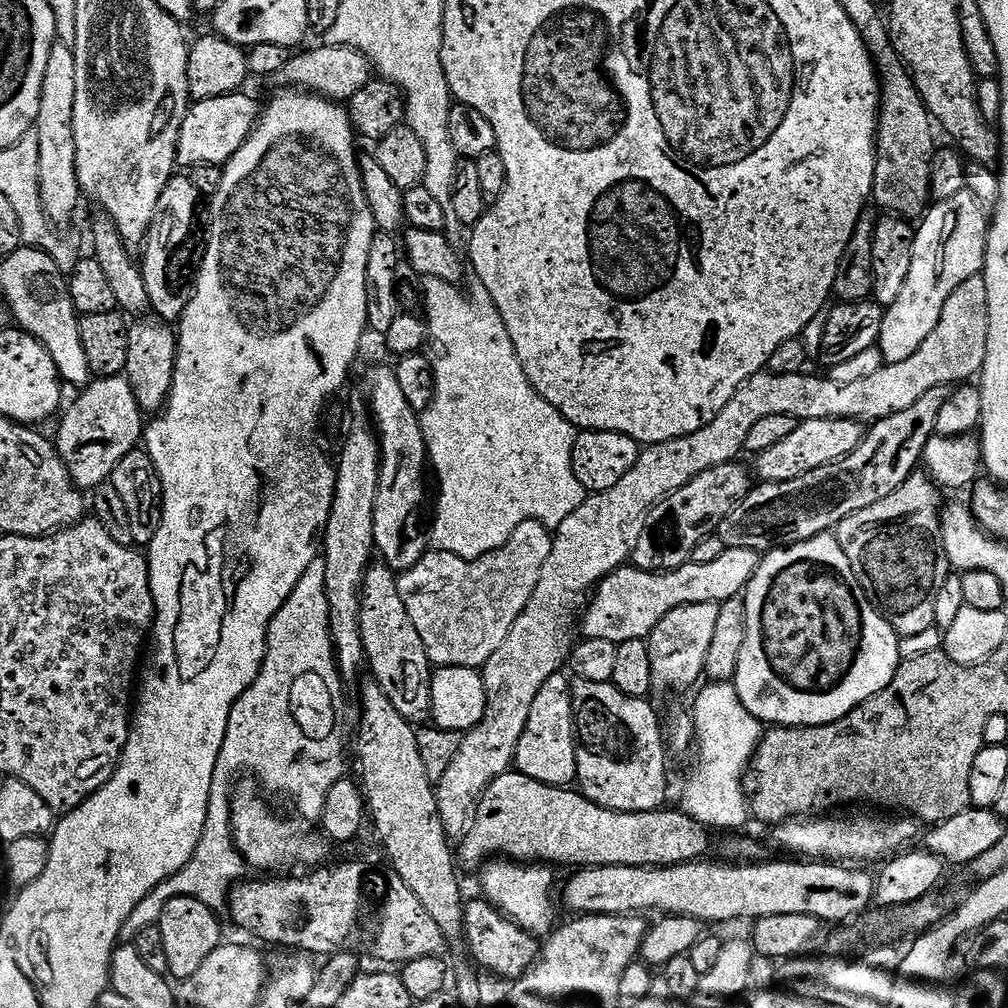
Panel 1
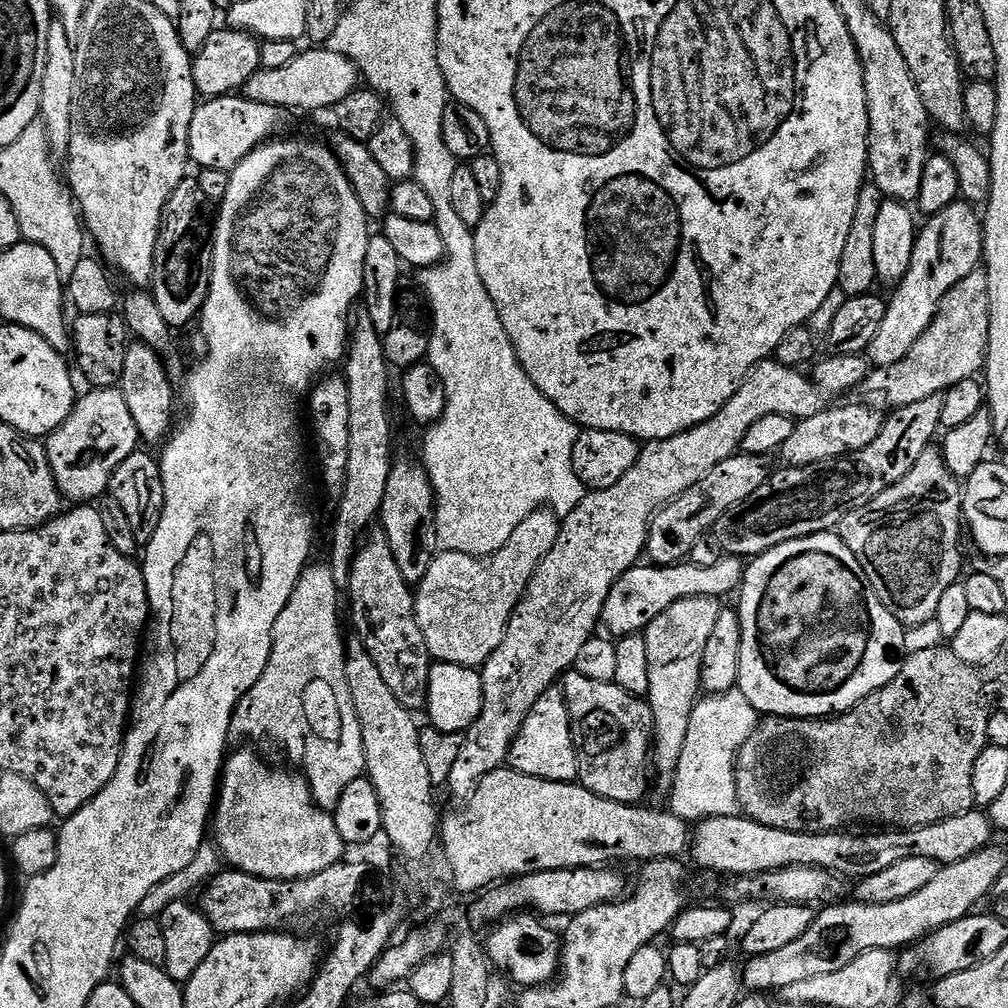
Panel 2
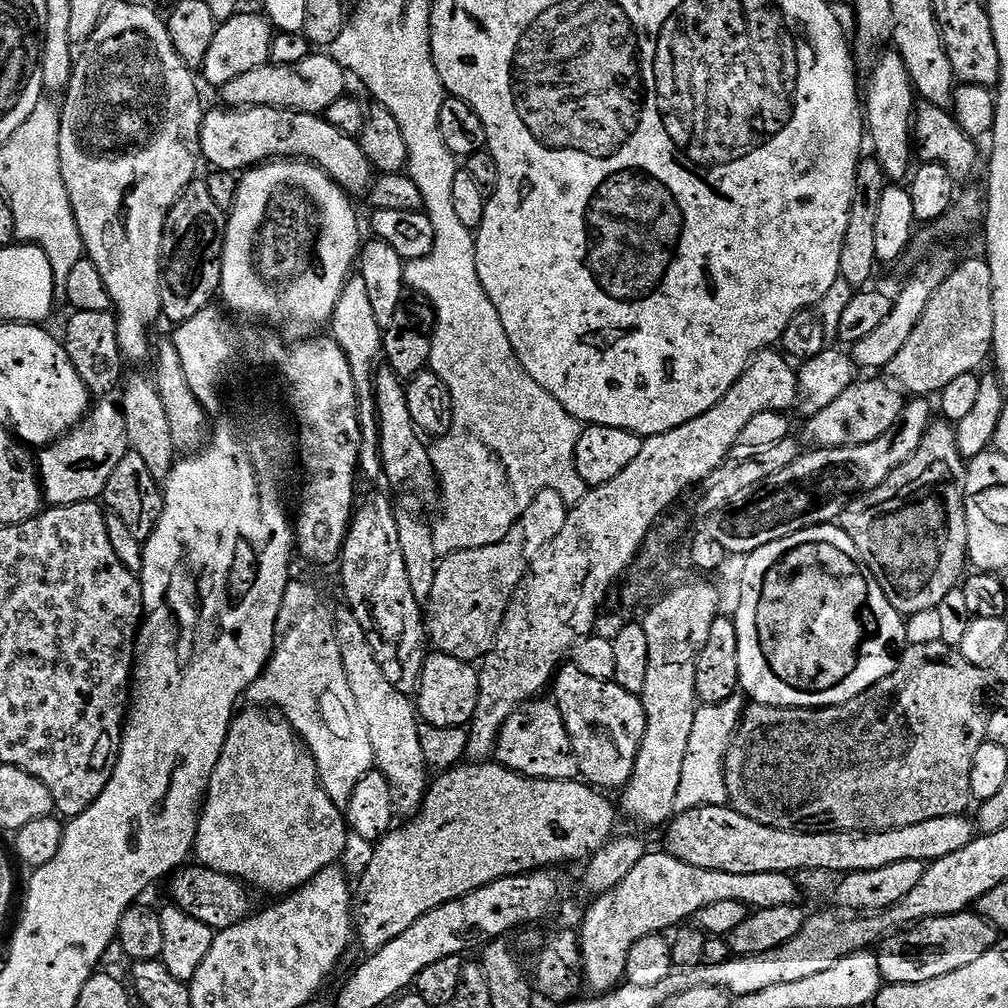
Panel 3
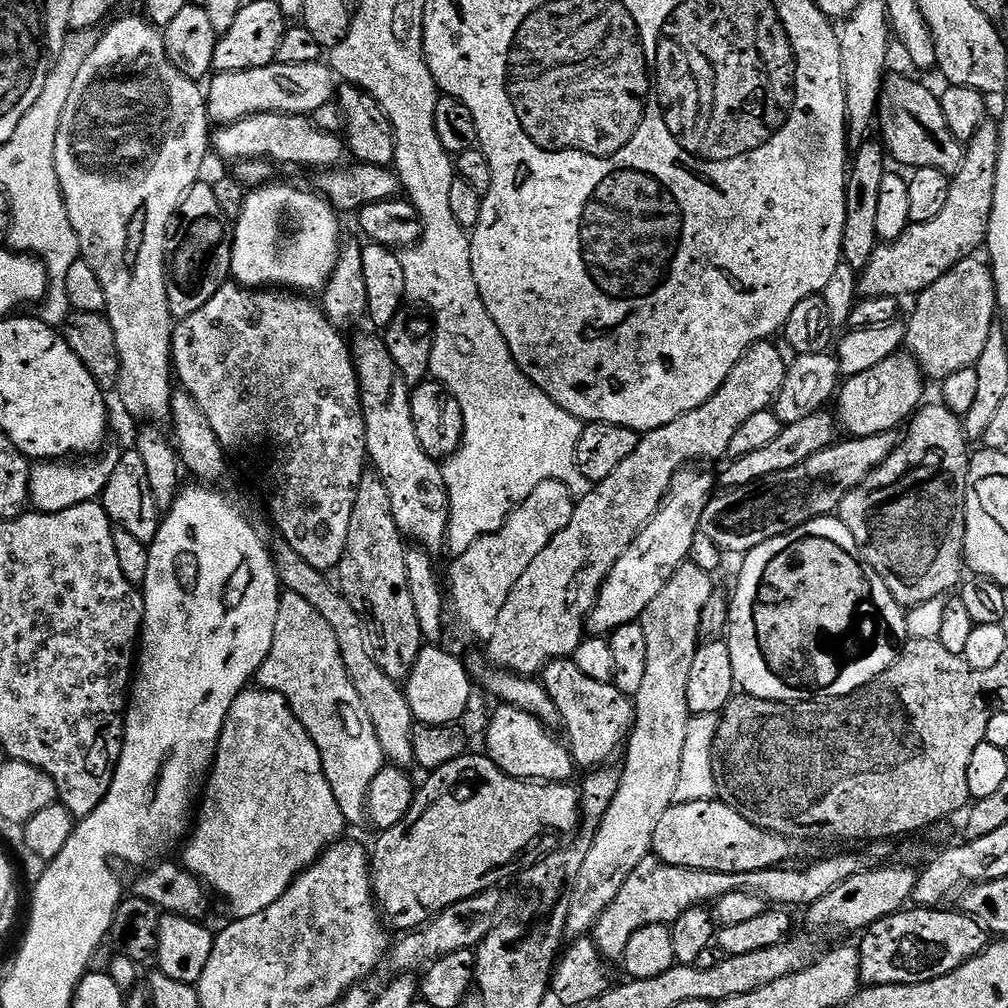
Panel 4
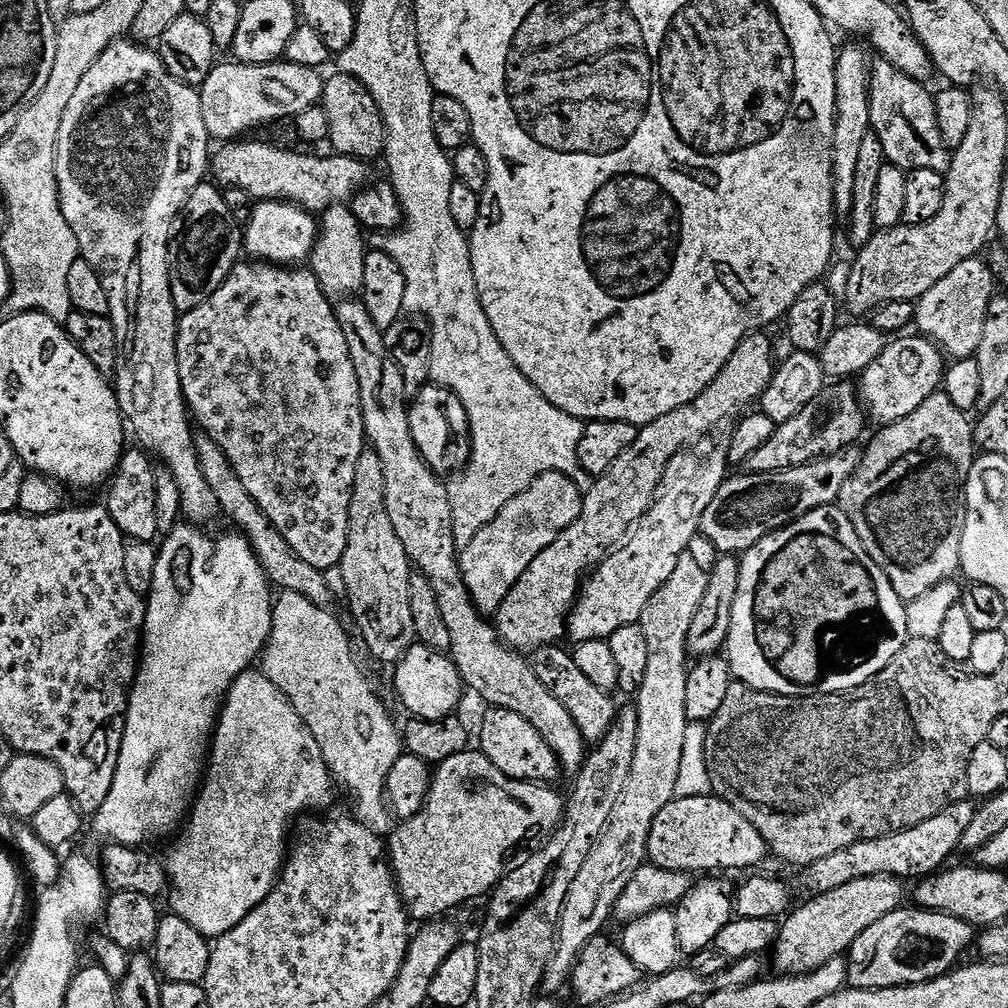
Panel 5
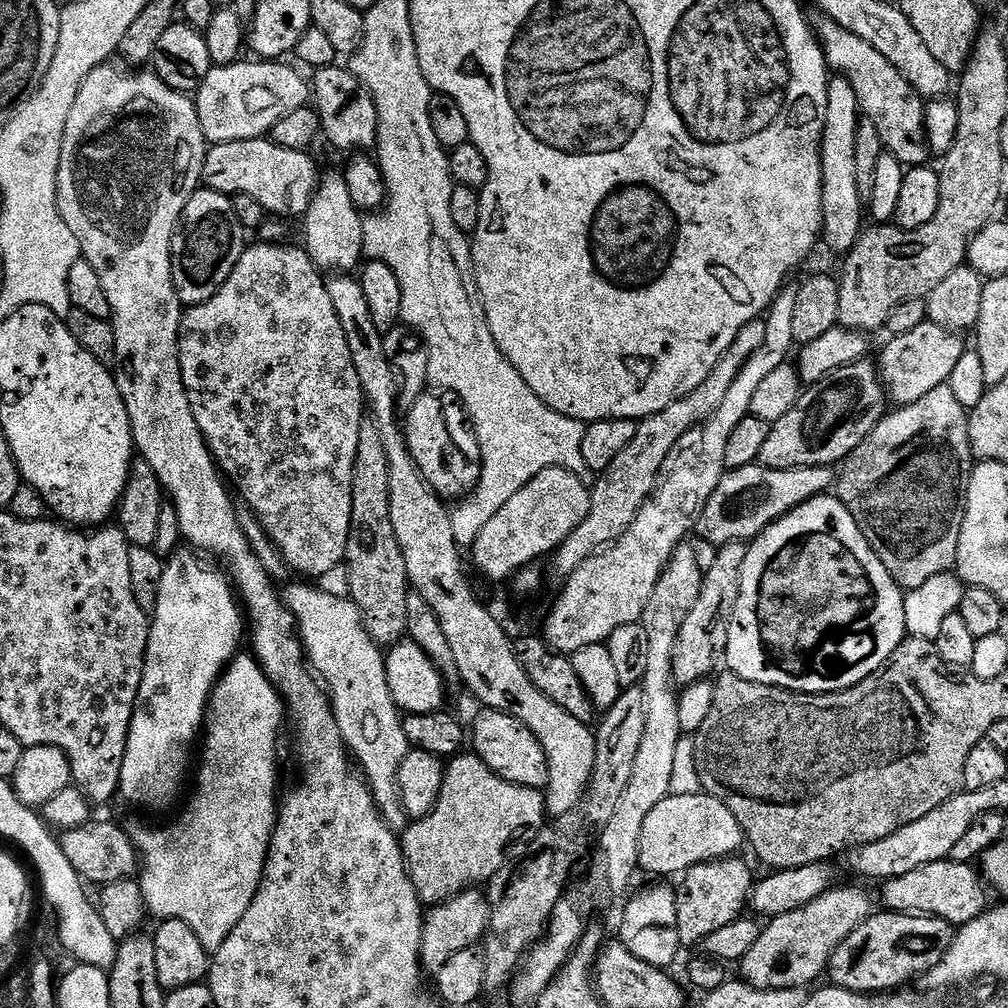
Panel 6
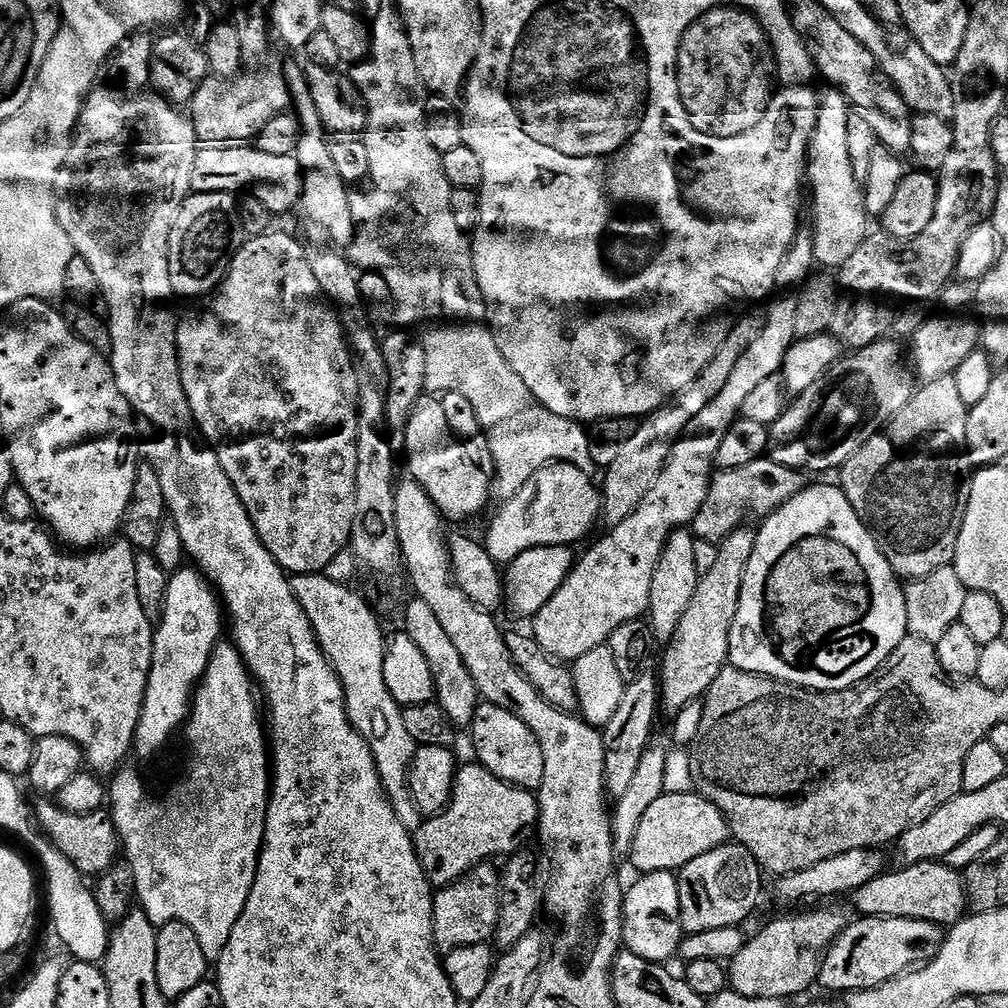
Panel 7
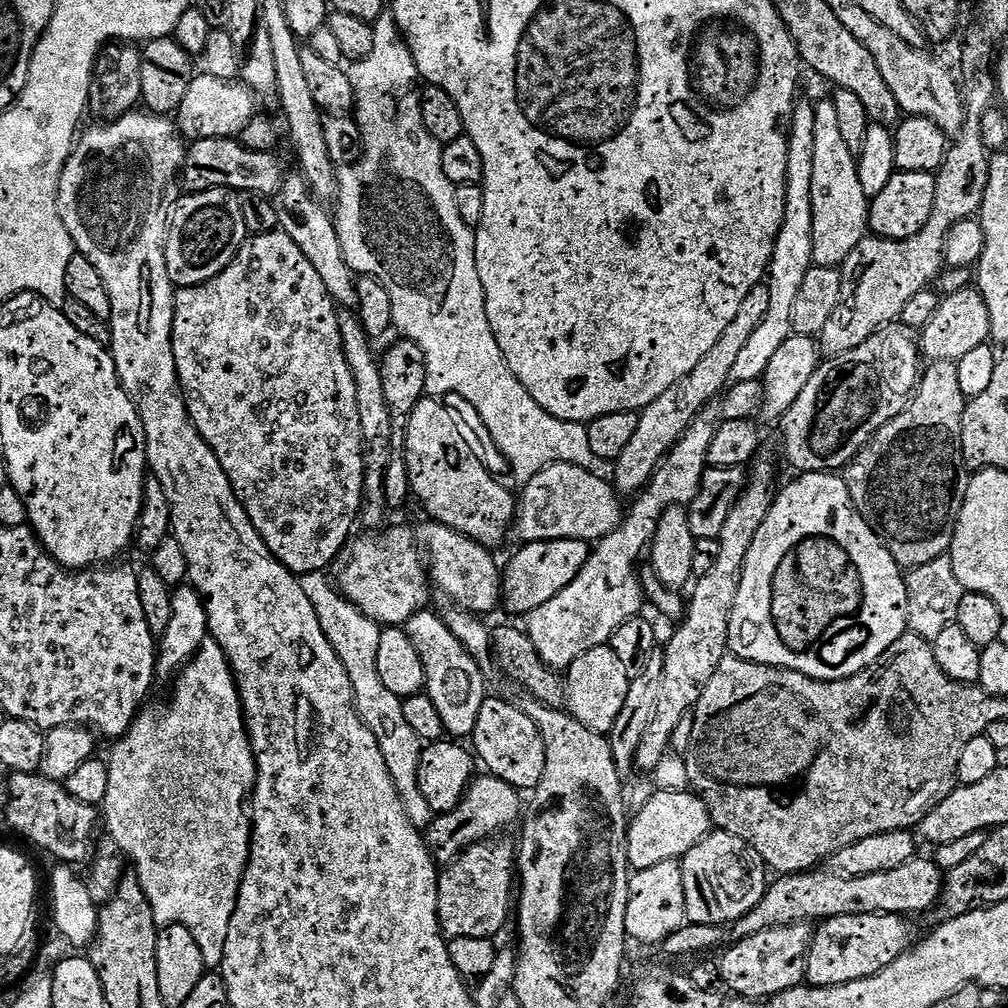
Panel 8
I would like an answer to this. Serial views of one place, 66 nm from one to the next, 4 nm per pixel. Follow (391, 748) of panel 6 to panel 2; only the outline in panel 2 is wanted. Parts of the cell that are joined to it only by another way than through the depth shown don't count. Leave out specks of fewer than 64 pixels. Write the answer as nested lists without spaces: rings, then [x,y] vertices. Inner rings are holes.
[[[309,563],[304,569],[304,573],[298,578],[294,586],[294,594],[290,594],[290,602],[286,602],[286,610],[278,614],[278,622],[274,626],[272,635],[272,649],[270,650],[270,662],[266,662],[266,670],[262,670],[262,678],[254,682],[254,686],[241,698],[236,707],[236,712],[232,715],[231,735],[236,736],[240,742],[252,742],[248,740],[269,740],[272,744],[281,744],[284,752],[288,755],[287,763],[293,769],[299,770],[308,780],[308,785],[312,787],[312,797],[316,799],[319,808],[335,810],[338,806],[338,798],[342,798],[342,790],[354,782],[354,778],[365,775],[364,747],[362,746],[362,730],[358,722],[358,714],[354,710],[354,698],[350,698],[350,686],[346,686],[346,636],[340,633],[340,596],[342,600],[341,585],[336,583],[331,567],[327,563]]]

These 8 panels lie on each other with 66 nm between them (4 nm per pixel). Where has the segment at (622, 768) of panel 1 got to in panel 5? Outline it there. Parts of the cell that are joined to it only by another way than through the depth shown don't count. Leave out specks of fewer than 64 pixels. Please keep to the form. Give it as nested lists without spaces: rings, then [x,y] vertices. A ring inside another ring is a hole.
[[[549,646],[547,648],[538,648],[531,653],[530,663],[534,674],[538,674],[538,682],[570,710],[570,718],[578,725],[578,730],[582,732],[582,738],[589,742],[598,742],[610,730],[618,711],[618,704],[615,704],[609,693],[602,691],[582,670],[578,670],[573,653],[564,649],[564,646]]]

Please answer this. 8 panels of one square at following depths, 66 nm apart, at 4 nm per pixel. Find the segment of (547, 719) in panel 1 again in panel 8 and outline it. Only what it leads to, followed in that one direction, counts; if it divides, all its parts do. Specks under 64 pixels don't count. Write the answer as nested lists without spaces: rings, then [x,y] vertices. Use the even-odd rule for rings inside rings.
[[[485,698],[482,710],[478,710],[478,722],[474,722],[470,744],[477,761],[488,767],[485,768],[487,775],[497,776],[511,788],[534,790],[538,782],[542,782],[542,773],[546,770],[546,746],[542,734],[513,701],[511,704],[508,700]]]

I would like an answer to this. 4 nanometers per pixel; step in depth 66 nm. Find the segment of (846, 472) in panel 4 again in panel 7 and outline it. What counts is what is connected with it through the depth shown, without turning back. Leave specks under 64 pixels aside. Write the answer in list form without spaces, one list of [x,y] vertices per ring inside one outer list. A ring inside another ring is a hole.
[[[761,458],[741,468],[717,471],[712,477],[706,500],[692,519],[691,531],[698,540],[722,541],[735,528],[741,527],[751,512],[759,518],[767,518],[809,484],[809,477],[803,471],[782,466],[771,458]]]

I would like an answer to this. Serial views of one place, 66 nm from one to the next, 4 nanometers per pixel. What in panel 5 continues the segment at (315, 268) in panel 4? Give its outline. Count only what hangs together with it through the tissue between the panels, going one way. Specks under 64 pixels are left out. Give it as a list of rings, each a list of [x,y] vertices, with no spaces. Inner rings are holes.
[[[266,200],[257,203],[251,209],[247,220],[242,232],[242,244],[247,255],[248,252],[252,255],[249,257],[253,261],[277,266],[296,266],[311,257],[318,235],[318,220],[313,213],[305,212],[297,204],[289,204],[282,200]]]

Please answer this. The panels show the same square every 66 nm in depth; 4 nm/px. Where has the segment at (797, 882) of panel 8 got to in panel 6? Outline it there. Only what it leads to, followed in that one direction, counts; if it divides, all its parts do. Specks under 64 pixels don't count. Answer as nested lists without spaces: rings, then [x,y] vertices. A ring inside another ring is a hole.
[[[959,858],[930,862],[910,870],[908,874],[892,876],[883,881],[880,900],[889,912],[906,912],[910,916],[936,916],[950,925],[968,924],[988,911],[990,888],[983,875],[971,863]]]

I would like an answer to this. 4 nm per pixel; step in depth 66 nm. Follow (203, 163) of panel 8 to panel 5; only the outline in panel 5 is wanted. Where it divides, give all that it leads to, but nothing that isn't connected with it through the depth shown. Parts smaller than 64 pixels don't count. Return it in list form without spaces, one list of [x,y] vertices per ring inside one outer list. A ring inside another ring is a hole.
[[[240,138],[215,149],[210,160],[210,172],[217,185],[224,188],[246,190],[253,201],[282,200],[297,204],[305,212],[322,214],[328,208],[344,206],[373,179],[363,160],[349,156],[307,156],[304,152],[291,152],[288,148],[275,148],[260,140]]]

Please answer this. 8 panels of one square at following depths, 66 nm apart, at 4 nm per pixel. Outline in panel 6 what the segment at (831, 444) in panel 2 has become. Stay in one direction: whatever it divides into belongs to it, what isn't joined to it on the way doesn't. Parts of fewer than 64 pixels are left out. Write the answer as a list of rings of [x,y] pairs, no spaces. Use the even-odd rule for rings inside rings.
[[[923,322],[924,324],[916,324],[909,332],[904,332],[901,336],[896,336],[884,348],[884,353],[878,359],[878,371],[880,373],[880,381],[884,384],[884,391],[889,401],[893,400],[893,405],[903,406],[905,404],[913,404],[918,398],[924,398],[926,394],[930,394],[930,390],[934,390],[938,386],[948,383],[950,374],[954,374],[954,366],[958,366],[958,358],[962,358],[962,354],[966,350],[966,344],[963,344],[957,333],[951,332],[949,328],[943,328],[931,322]]]

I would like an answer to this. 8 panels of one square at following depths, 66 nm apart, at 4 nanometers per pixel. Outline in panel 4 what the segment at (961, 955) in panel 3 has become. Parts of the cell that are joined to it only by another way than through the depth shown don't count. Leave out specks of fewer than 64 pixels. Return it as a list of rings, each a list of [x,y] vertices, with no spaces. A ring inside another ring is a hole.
[[[912,906],[866,929],[858,941],[861,981],[868,986],[930,982],[942,978],[942,974],[950,974],[950,970],[984,951],[990,936],[973,916],[966,916],[960,910],[940,911],[944,910]]]

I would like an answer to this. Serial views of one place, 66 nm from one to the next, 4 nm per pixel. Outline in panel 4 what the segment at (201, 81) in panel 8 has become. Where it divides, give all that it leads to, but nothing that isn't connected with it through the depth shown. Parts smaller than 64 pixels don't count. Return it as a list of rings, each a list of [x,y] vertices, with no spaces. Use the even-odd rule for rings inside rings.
[[[327,63],[306,66],[267,64],[261,68],[243,68],[237,72],[217,72],[207,81],[208,118],[213,125],[223,126],[263,112],[289,112],[308,116],[318,106],[333,103],[338,92],[338,80]]]

